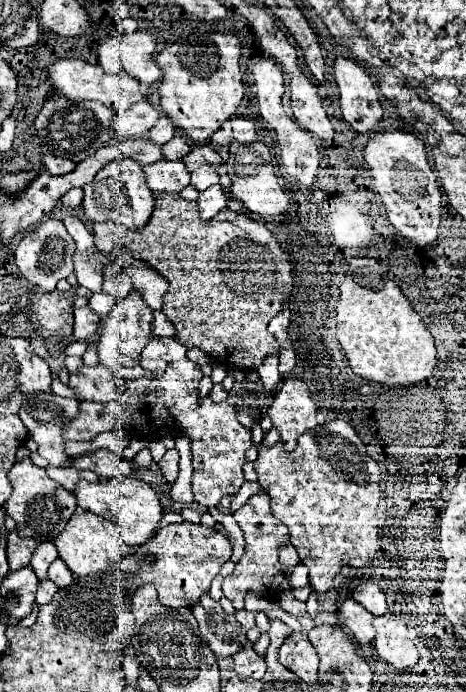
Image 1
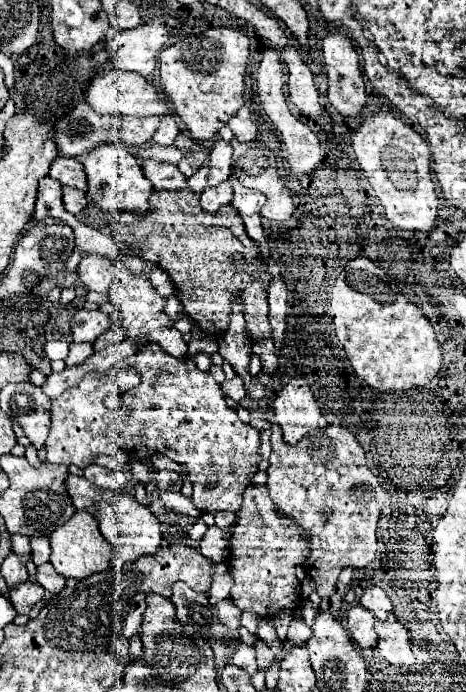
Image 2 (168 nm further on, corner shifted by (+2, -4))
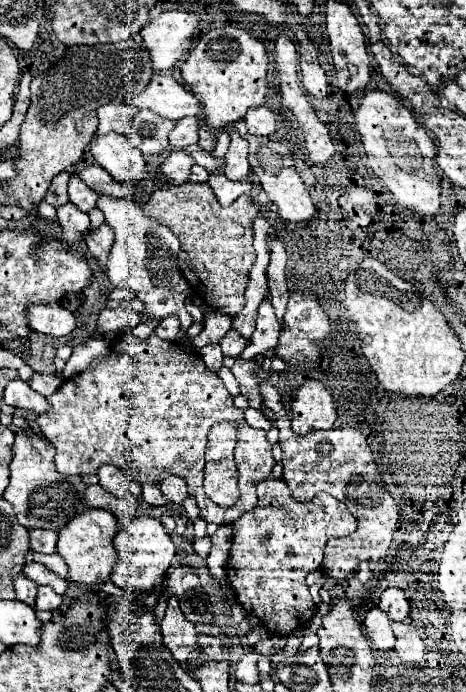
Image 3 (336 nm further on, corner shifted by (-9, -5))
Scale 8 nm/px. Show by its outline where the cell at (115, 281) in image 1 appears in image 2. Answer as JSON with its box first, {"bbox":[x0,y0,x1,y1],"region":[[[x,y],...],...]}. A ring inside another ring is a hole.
{"bbox":[77,256,117,296],"region":[[[85,256],[77,268],[81,282],[95,292],[109,296],[109,290],[117,278],[117,264],[103,256]]]}

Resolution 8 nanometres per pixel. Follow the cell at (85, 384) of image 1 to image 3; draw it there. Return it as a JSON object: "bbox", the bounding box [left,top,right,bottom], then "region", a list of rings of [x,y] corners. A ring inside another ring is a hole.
{"bbox":[28,373,64,397],"region":[[[34,373],[32,379],[28,381],[28,385],[44,397],[52,395],[58,389],[58,385],[62,385],[62,383],[64,381],[56,381],[56,377],[52,377],[52,375],[38,375],[38,373]]]}

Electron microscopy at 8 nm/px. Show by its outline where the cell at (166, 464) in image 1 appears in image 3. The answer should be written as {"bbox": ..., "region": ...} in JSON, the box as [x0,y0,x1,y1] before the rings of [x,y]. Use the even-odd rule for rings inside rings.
{"bbox":[160,477,188,505],"region":[[[168,477],[160,483],[162,493],[176,505],[180,505],[186,497],[188,497],[188,489],[184,485],[184,481],[180,481],[180,477]]]}

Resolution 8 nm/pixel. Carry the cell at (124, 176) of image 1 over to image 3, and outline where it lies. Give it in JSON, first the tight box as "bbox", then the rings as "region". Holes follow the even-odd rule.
{"bbox":[90,133,146,183],"region":[[[106,133],[92,141],[90,153],[94,161],[104,167],[118,181],[140,183],[146,177],[146,161],[128,137]]]}

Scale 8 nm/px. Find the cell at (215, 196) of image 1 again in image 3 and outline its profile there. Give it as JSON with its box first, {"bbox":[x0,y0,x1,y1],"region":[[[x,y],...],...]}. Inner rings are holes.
{"bbox":[208,173,252,207],"region":[[[210,173],[208,177],[208,185],[216,193],[216,199],[220,201],[220,205],[224,207],[232,205],[240,195],[250,193],[252,189],[252,183],[248,181],[230,181],[226,175],[214,175],[214,173]]]}

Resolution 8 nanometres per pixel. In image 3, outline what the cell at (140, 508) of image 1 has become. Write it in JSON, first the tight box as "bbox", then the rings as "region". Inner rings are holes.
{"bbox":[110,517,176,591],"region":[[[136,517],[114,537],[114,547],[118,551],[118,559],[112,569],[110,581],[126,591],[154,591],[166,577],[172,565],[172,557],[176,555],[170,535],[162,527],[162,523],[152,517]]]}

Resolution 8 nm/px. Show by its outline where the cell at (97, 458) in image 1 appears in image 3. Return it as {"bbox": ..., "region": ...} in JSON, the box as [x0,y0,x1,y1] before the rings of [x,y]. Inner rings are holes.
{"bbox":[98,465,130,499],"region":[[[104,465],[98,469],[98,477],[100,477],[100,485],[122,499],[130,499],[130,491],[128,491],[128,475],[124,473],[122,467],[116,465]]]}

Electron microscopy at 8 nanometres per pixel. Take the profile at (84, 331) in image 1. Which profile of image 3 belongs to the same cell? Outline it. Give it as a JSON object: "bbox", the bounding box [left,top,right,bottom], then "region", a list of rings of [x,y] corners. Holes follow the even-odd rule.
{"bbox":[96,307,142,333],"region":[[[116,307],[116,309],[104,309],[98,317],[96,333],[106,331],[120,331],[120,329],[134,329],[142,323],[142,315],[128,309],[128,307]]]}

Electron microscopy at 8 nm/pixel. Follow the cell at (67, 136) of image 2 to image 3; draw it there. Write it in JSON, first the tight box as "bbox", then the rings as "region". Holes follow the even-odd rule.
{"bbox":[96,103,138,135],"region":[[[108,103],[108,105],[102,105],[98,109],[100,125],[98,125],[96,135],[104,135],[104,133],[110,133],[110,131],[126,133],[136,113],[138,113],[138,107],[134,107],[132,103],[122,103],[122,105]]]}

